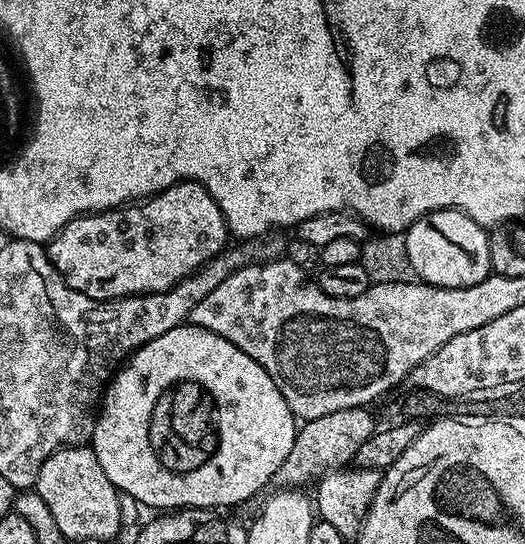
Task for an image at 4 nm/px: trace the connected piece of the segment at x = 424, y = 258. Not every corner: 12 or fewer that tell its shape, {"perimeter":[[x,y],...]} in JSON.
{"perimeter":[[436,209],[403,234],[407,264],[439,289],[492,273],[489,230]]}

